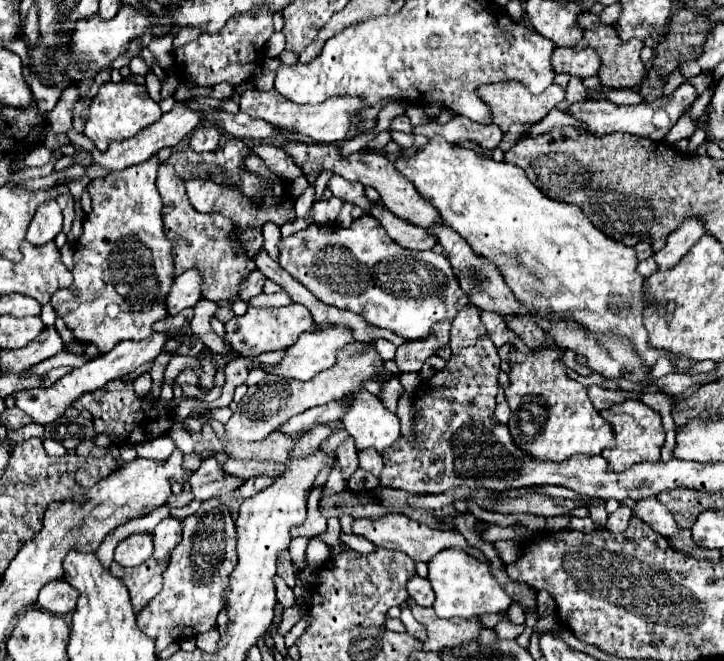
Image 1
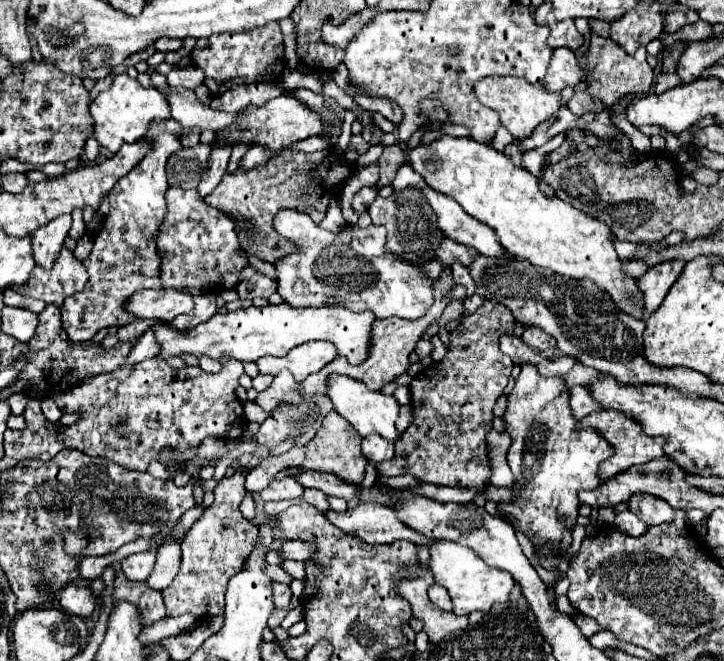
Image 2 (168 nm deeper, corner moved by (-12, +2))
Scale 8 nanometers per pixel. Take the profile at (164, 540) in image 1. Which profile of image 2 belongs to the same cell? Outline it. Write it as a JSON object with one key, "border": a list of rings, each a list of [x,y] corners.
{"border":[[[172,542],[172,544],[164,544],[158,548],[156,554],[156,566],[152,570],[152,574],[148,576],[146,584],[152,590],[162,592],[164,588],[168,588],[174,580],[174,576],[180,570],[180,542]]]}

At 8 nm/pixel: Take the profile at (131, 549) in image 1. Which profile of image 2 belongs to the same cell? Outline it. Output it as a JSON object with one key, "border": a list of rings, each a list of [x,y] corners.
{"border":[[[144,552],[144,554],[130,554],[120,564],[122,564],[122,572],[128,580],[142,582],[150,576],[150,572],[154,568],[154,560],[156,560],[154,552]]]}

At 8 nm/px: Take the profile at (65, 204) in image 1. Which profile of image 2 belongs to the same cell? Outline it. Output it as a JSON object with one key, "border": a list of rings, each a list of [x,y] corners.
{"border":[[[74,210],[74,212],[72,212],[70,236],[72,236],[74,240],[80,240],[80,238],[84,236],[84,232],[86,232],[86,224],[84,224],[84,220],[82,220],[82,212],[80,212],[80,210]]]}

